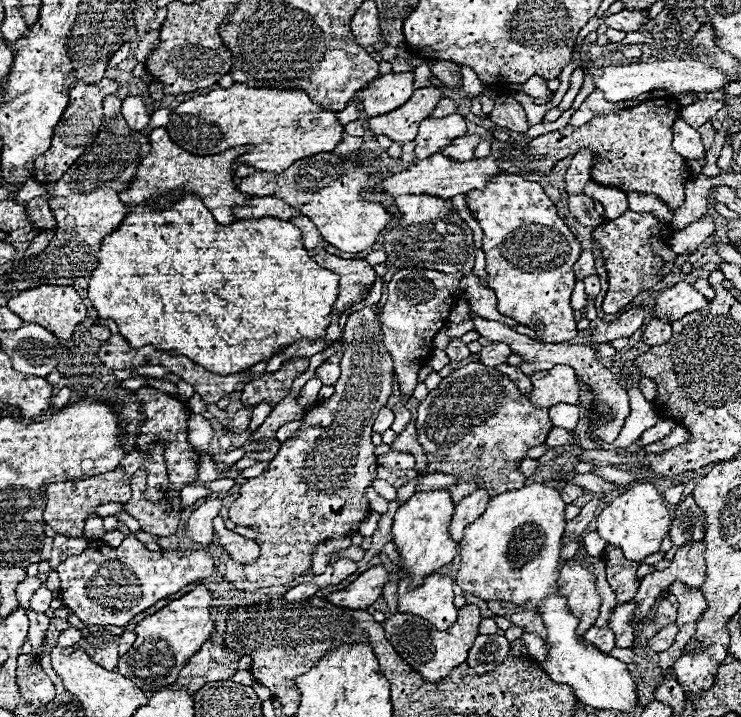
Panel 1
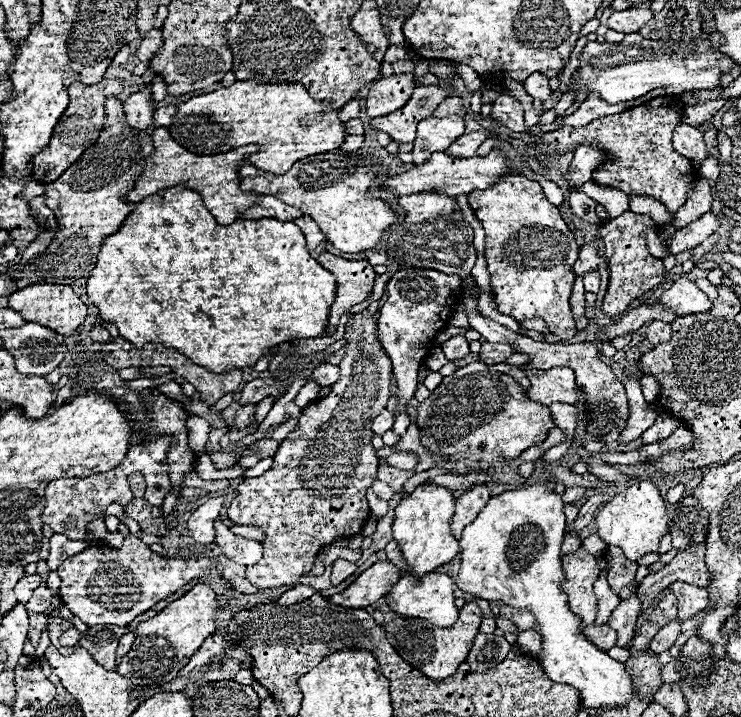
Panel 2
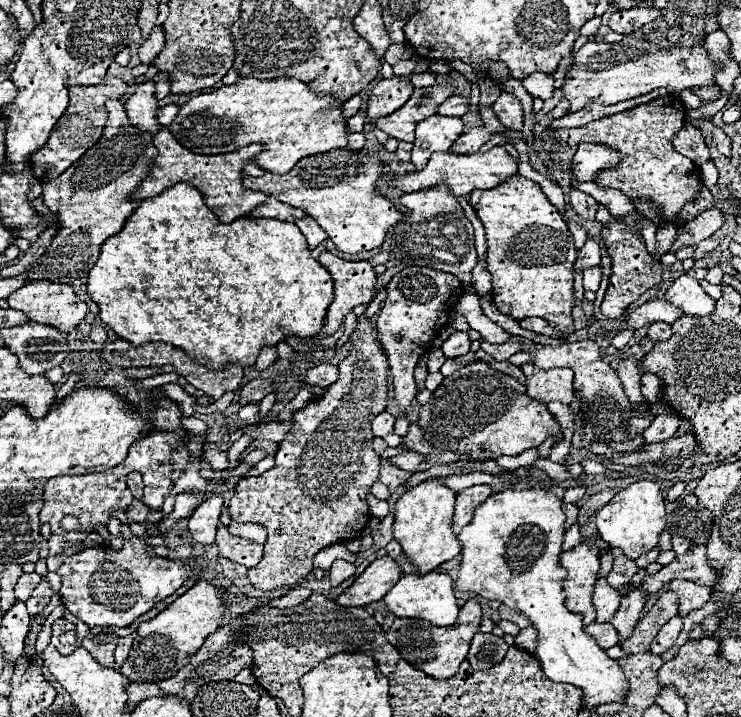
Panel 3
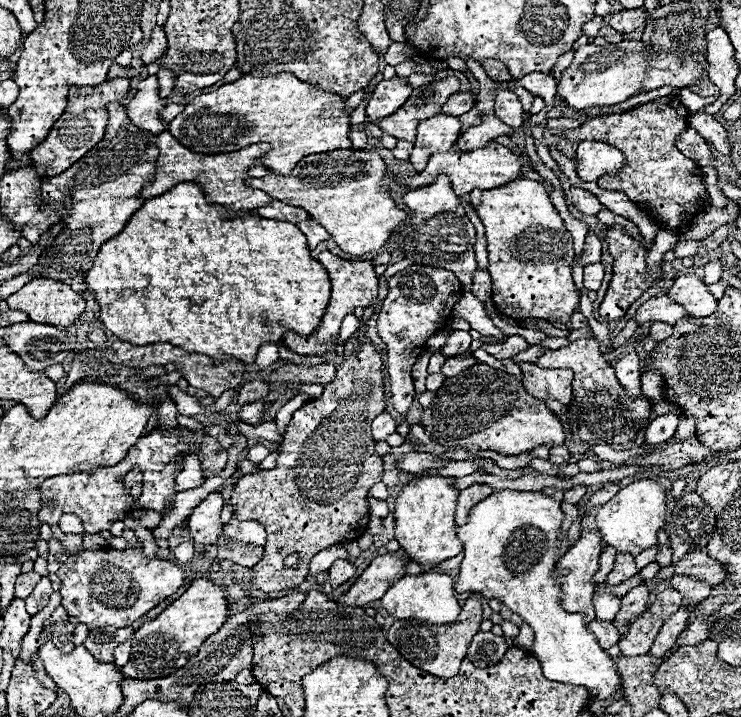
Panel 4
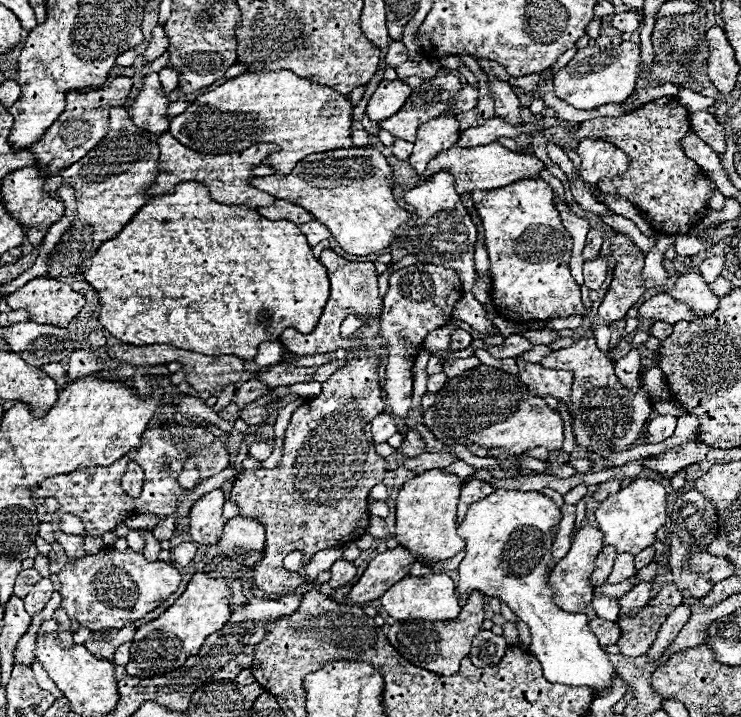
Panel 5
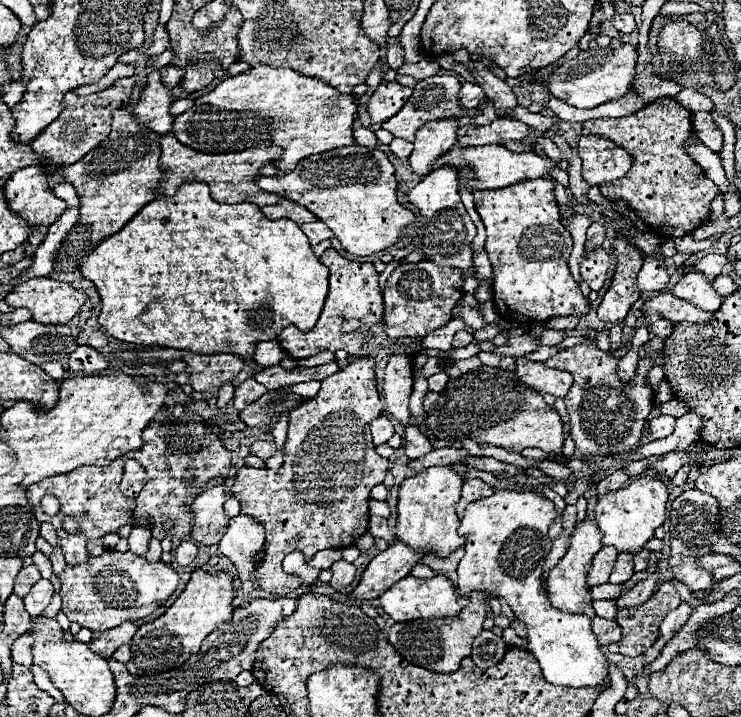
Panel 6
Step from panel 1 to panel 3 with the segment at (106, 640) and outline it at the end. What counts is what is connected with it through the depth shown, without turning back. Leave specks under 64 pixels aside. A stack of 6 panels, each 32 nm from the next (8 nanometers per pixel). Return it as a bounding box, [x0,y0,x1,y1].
[82,628,132,668]

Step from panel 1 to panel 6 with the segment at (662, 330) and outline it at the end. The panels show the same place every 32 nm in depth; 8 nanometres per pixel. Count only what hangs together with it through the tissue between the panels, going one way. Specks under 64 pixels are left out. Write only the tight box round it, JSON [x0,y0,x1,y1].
[650,320,672,338]

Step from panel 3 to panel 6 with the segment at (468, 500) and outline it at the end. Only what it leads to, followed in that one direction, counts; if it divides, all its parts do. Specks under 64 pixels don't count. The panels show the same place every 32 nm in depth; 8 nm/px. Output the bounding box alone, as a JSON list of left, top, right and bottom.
[458,478,494,516]

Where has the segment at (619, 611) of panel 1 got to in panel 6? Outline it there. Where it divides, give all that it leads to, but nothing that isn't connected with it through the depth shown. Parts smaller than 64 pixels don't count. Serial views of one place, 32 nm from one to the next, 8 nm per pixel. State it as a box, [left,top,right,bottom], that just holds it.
[616,572,658,608]

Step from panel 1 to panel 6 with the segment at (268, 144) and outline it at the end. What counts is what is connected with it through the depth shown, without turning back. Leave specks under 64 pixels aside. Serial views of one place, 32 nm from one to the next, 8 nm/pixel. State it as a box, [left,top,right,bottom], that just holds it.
[172,66,356,172]

